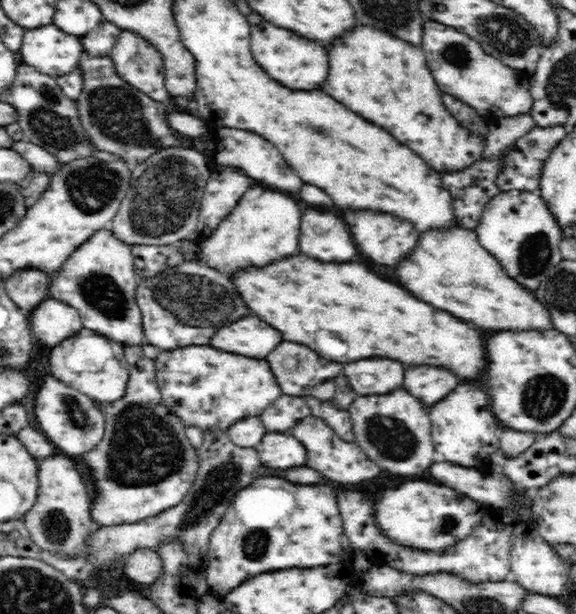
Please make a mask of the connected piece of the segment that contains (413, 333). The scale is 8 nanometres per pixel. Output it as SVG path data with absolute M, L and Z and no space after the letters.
M306 253L288 255L268 265L242 265L228 273L228 279L244 305L264 323L282 333L286 341L296 341L318 351L332 361L354 361L360 357L380 355L406 363L442 363L462 373L462 379L476 379L482 371L484 351L476 331L450 313L416 299L410 291L380 279L360 263L324 263Z

